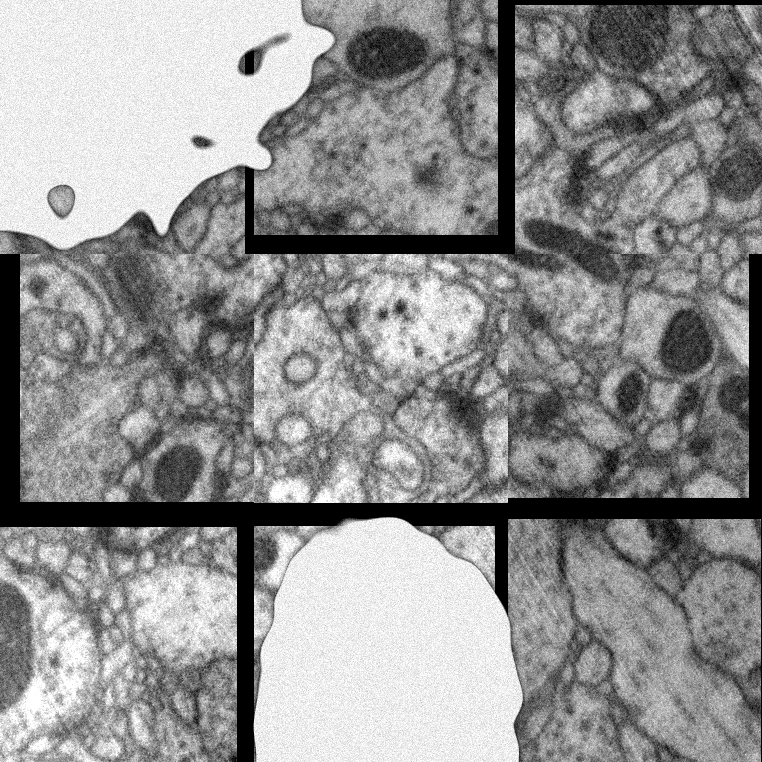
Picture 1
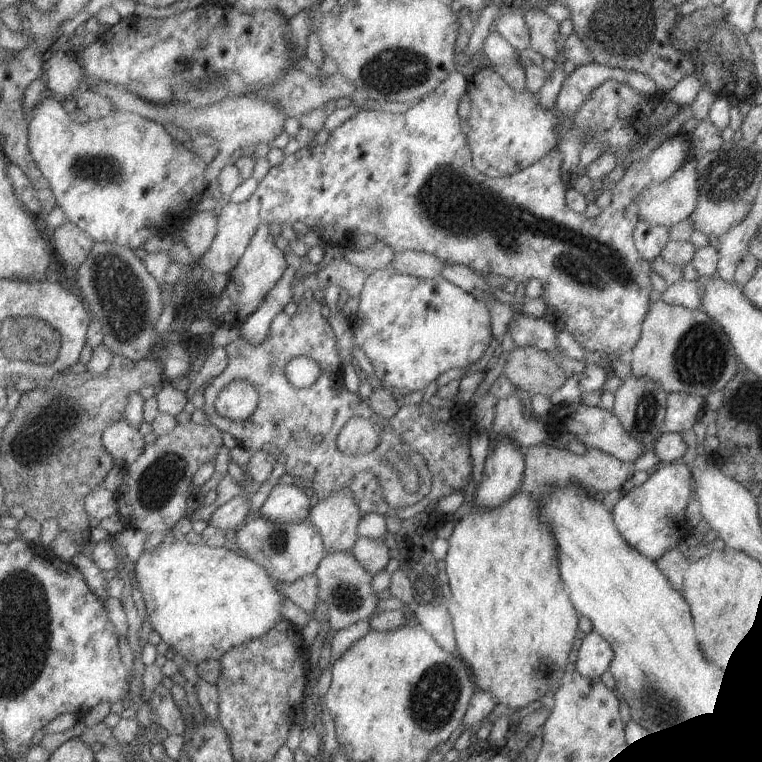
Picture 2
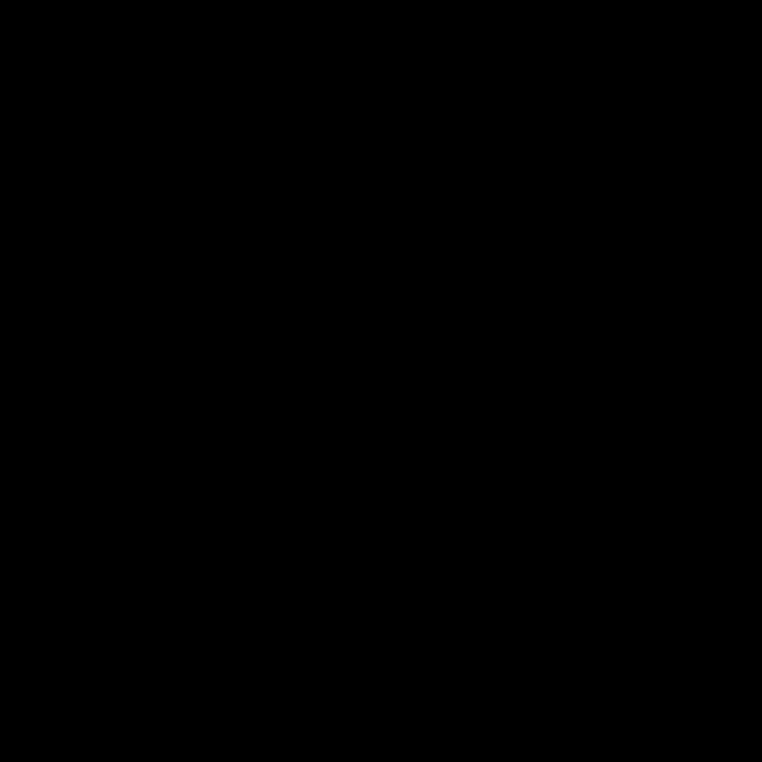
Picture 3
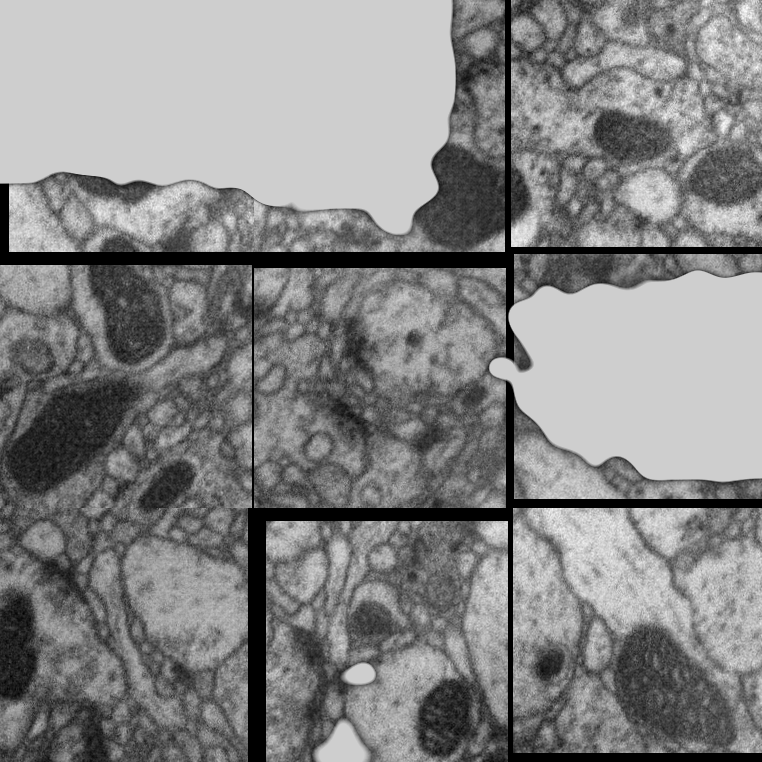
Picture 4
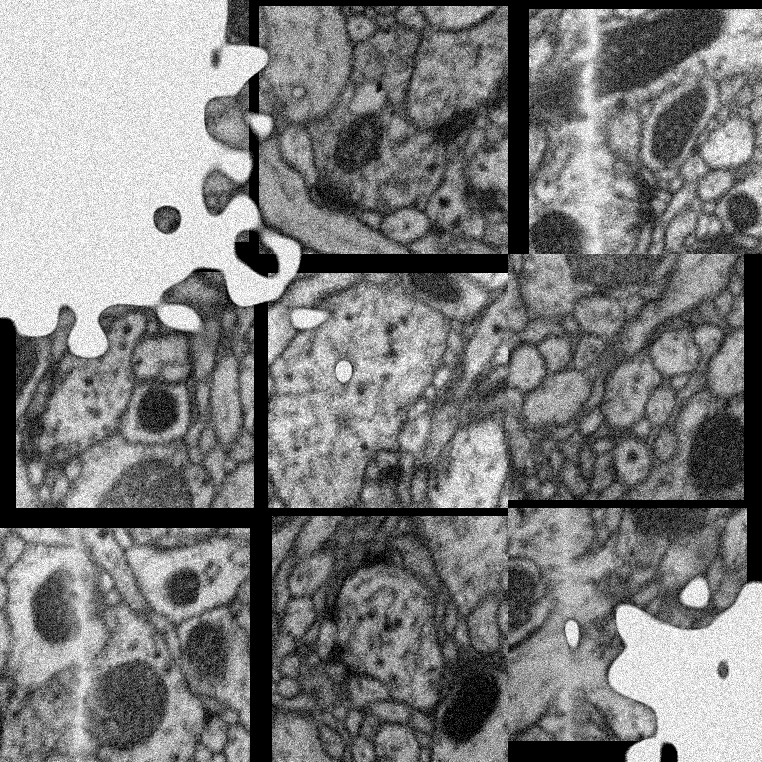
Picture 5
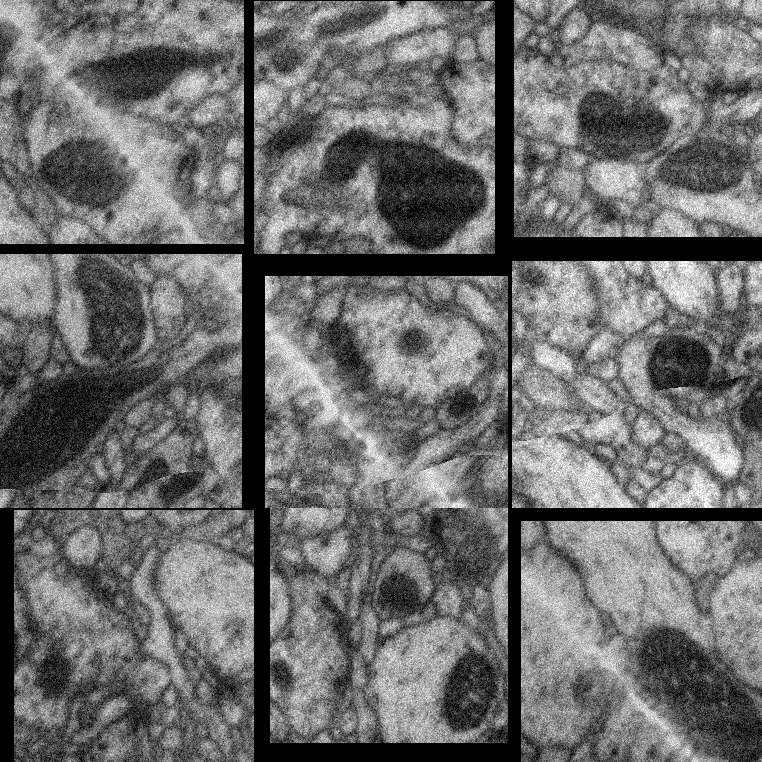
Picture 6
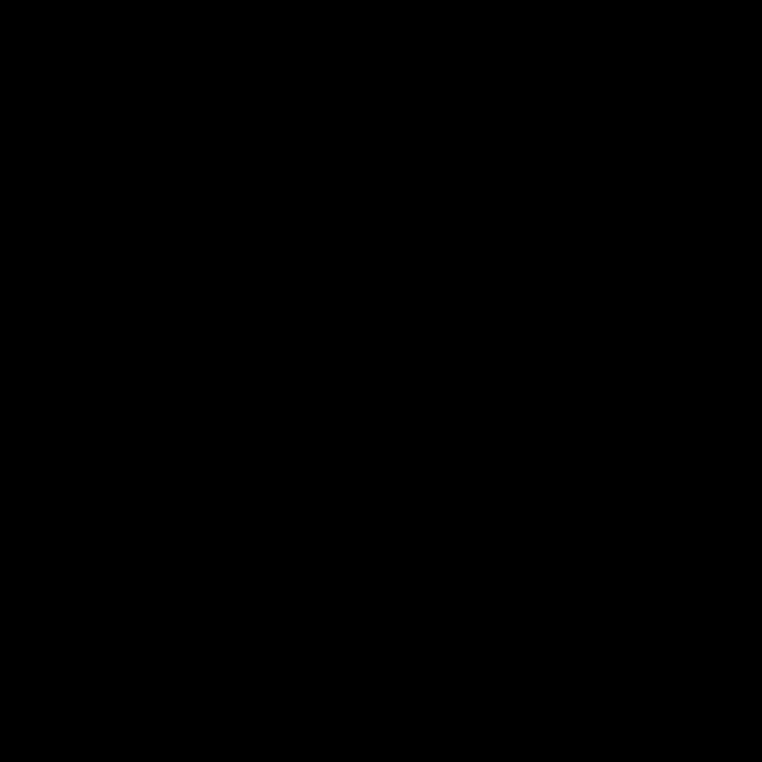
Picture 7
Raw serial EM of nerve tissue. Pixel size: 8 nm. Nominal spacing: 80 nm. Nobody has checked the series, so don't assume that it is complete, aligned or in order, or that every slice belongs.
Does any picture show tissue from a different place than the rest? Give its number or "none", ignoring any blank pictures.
5

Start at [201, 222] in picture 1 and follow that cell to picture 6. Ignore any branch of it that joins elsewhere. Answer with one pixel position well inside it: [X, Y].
[164, 261]

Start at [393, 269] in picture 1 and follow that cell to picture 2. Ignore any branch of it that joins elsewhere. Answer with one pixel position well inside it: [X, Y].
[414, 263]

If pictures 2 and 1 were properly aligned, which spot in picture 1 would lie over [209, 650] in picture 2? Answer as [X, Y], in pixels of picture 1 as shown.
[192, 668]

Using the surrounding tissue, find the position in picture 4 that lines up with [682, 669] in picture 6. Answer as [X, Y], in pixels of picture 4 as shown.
[661, 656]

